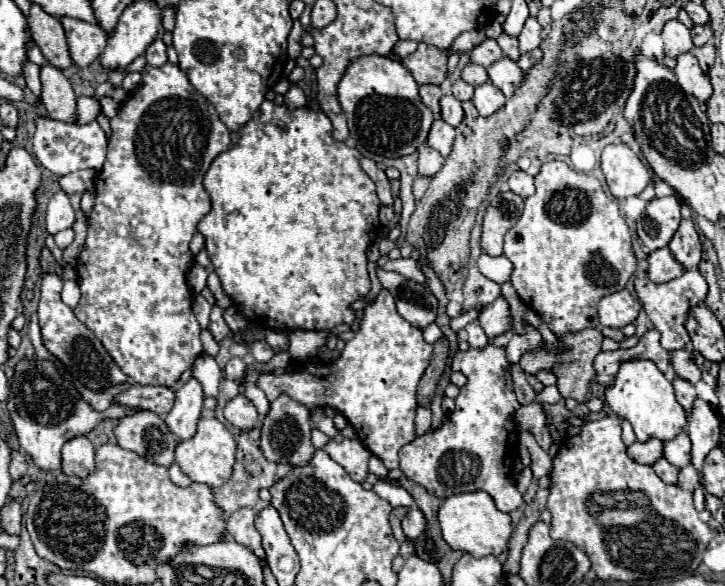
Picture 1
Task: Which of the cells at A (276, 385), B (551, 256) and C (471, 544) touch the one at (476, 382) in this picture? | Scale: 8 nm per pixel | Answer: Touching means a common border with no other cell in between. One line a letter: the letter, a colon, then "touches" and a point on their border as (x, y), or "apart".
A: touches (402, 447)
B: apart
C: touches (483, 491)

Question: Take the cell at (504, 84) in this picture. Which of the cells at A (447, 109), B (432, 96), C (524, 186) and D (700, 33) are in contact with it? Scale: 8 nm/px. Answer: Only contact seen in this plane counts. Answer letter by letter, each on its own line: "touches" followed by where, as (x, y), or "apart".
A: apart
B: apart
C: apart
D: apart

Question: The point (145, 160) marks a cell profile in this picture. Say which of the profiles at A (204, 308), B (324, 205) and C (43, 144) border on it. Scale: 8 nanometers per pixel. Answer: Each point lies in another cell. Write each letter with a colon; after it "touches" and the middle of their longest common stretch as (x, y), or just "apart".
A: touches (195, 314)
B: touches (205, 188)
C: touches (105, 155)

